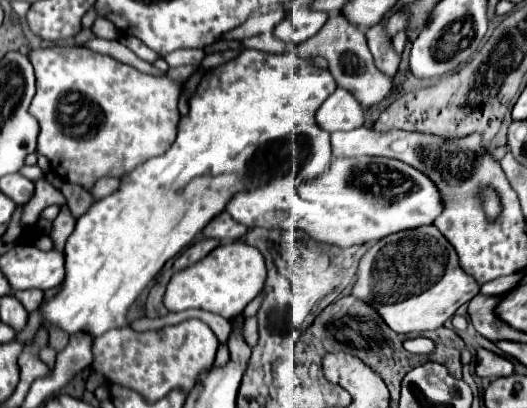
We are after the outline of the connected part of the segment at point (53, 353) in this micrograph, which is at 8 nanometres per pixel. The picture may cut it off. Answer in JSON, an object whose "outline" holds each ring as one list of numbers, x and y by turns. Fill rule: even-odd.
{"outline":[[47,342,47,344,41,346,41,350,39,350,39,358,41,358,41,362,45,362,49,368,53,368,53,366,55,366,55,358,57,358,57,350,53,350,53,346]]}

